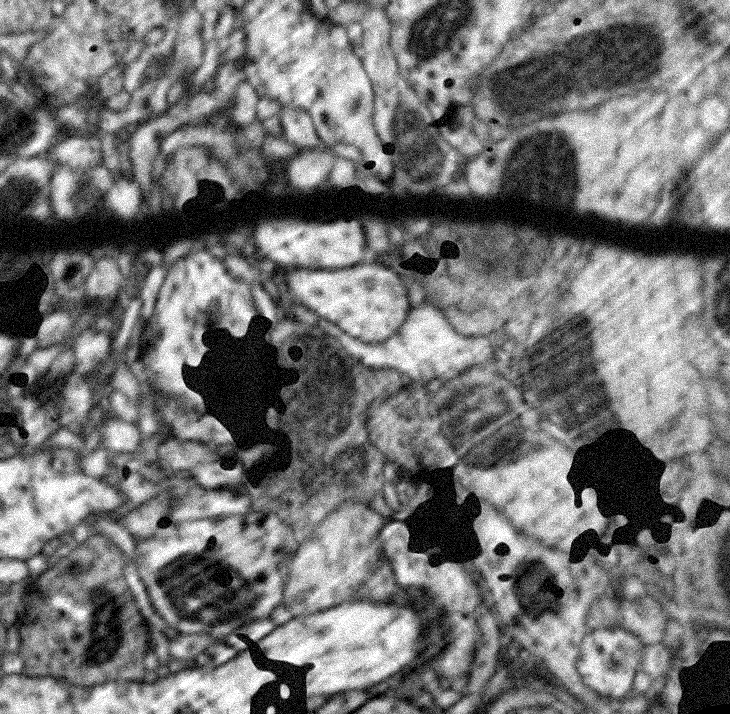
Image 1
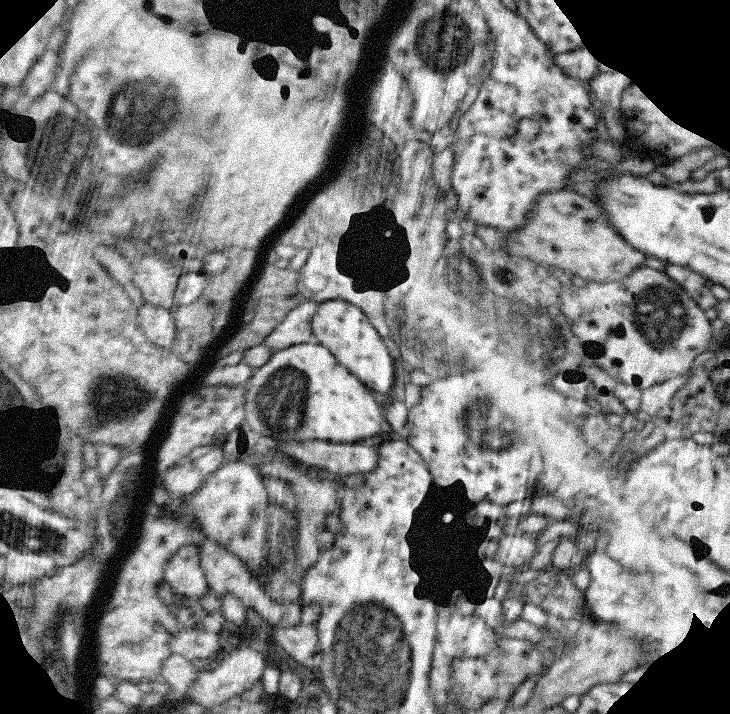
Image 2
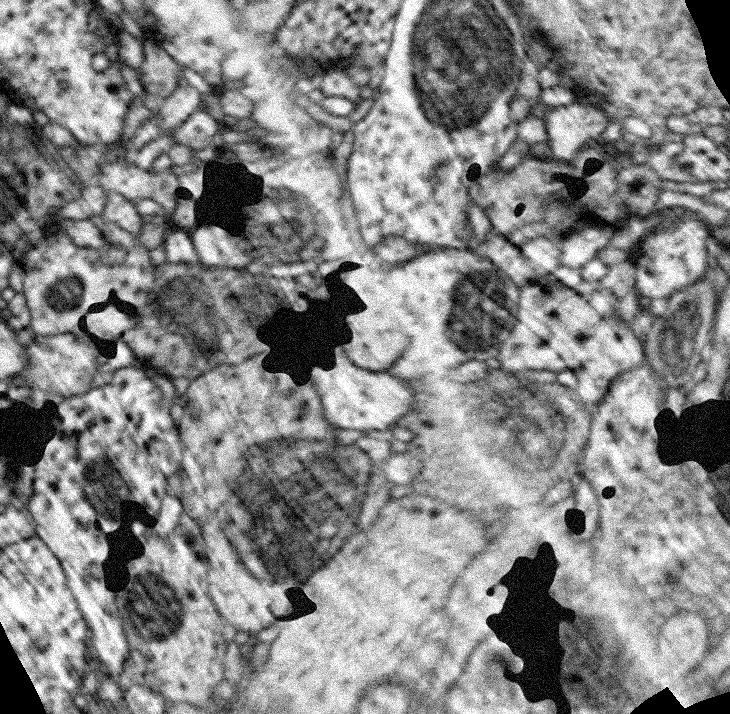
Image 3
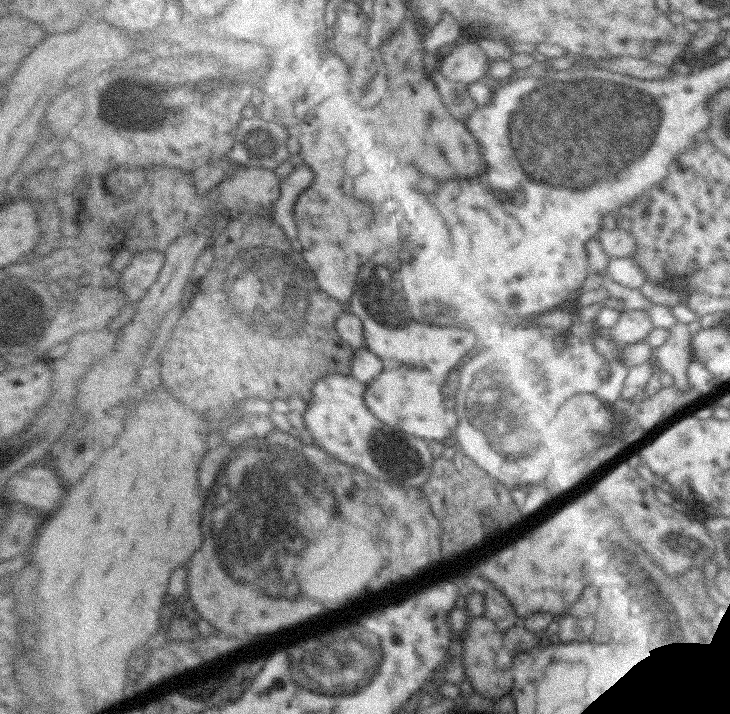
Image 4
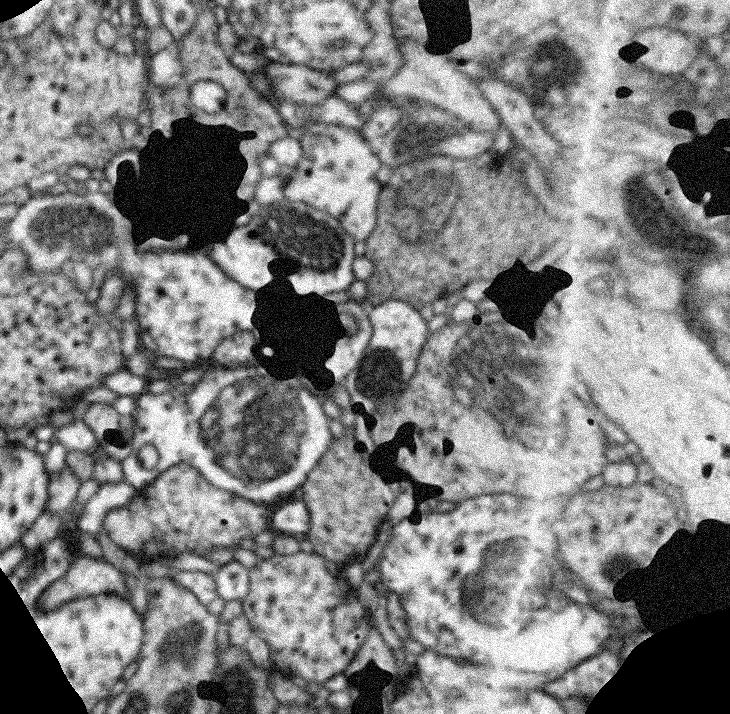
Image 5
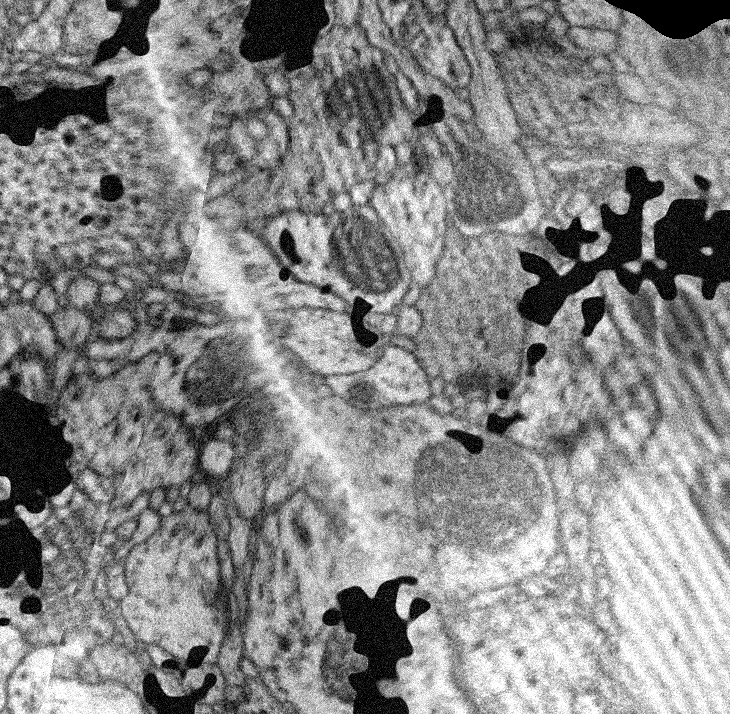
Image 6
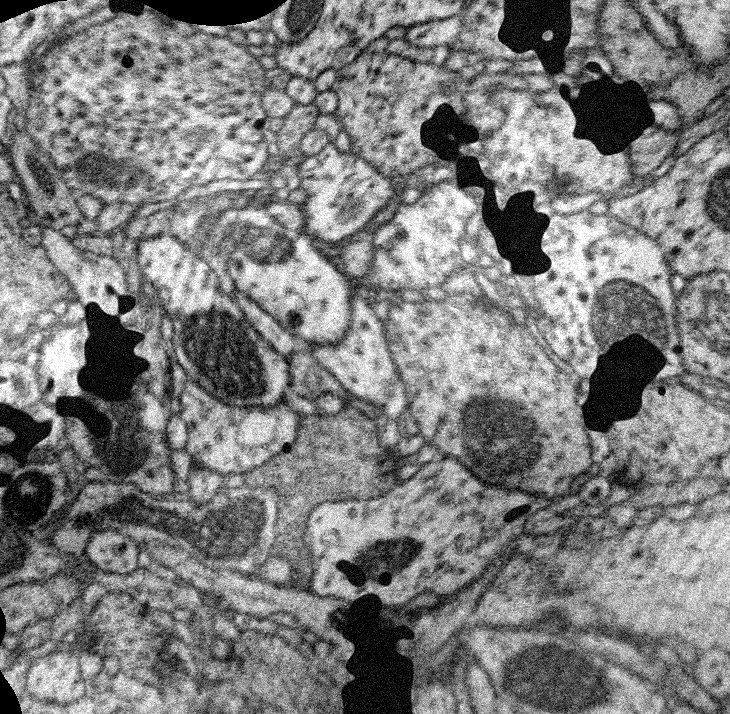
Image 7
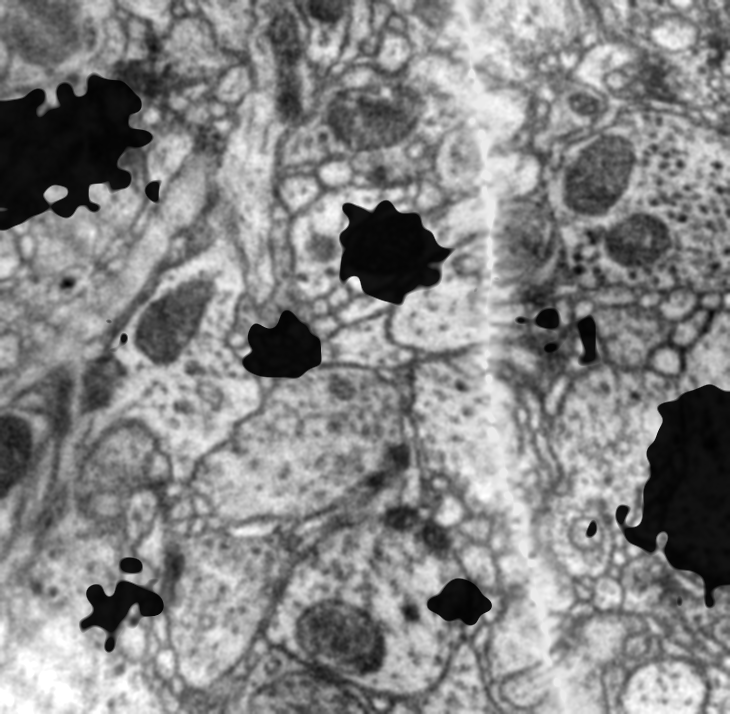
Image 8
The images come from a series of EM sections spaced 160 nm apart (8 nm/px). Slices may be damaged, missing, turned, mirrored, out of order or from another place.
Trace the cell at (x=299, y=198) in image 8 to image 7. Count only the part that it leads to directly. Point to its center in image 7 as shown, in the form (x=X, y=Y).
(x=202, y=483)

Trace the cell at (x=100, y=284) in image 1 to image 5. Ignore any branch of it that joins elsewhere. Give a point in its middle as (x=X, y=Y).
(x=102, y=419)

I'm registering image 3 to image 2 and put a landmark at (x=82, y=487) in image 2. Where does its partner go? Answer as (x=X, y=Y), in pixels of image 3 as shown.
(x=713, y=360)

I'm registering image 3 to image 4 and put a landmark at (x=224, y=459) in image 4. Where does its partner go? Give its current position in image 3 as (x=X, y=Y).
(x=366, y=521)

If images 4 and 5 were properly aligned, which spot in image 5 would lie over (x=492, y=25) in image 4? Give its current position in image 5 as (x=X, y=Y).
(x=90, y=135)

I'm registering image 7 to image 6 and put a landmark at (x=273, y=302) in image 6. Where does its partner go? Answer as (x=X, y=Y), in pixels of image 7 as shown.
(x=239, y=251)

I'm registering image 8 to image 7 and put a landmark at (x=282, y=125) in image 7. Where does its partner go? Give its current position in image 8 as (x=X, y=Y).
(x=638, y=310)

